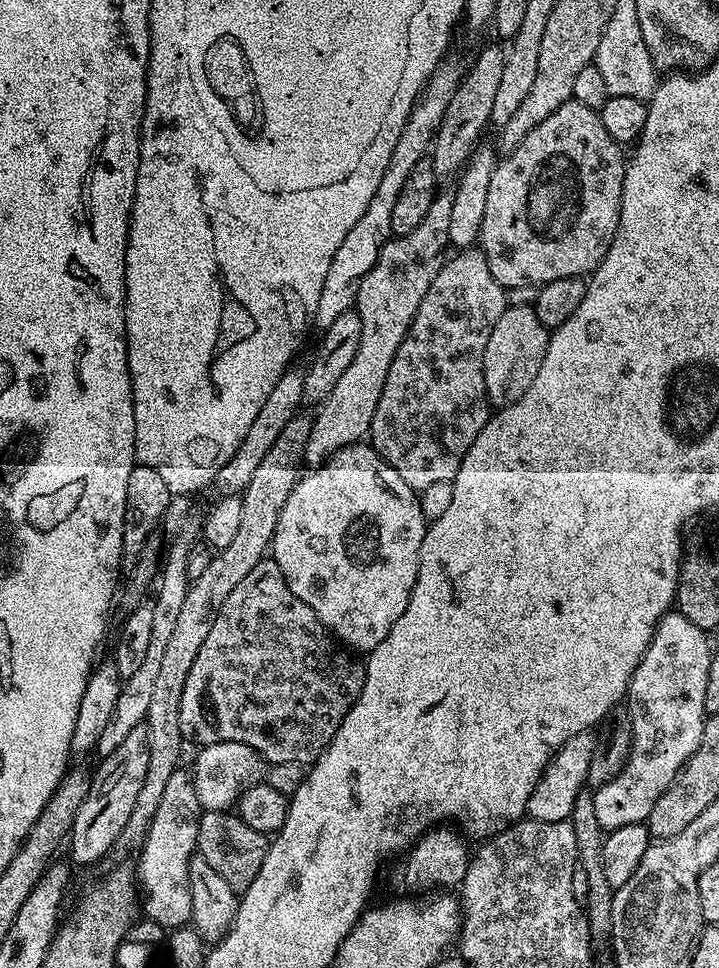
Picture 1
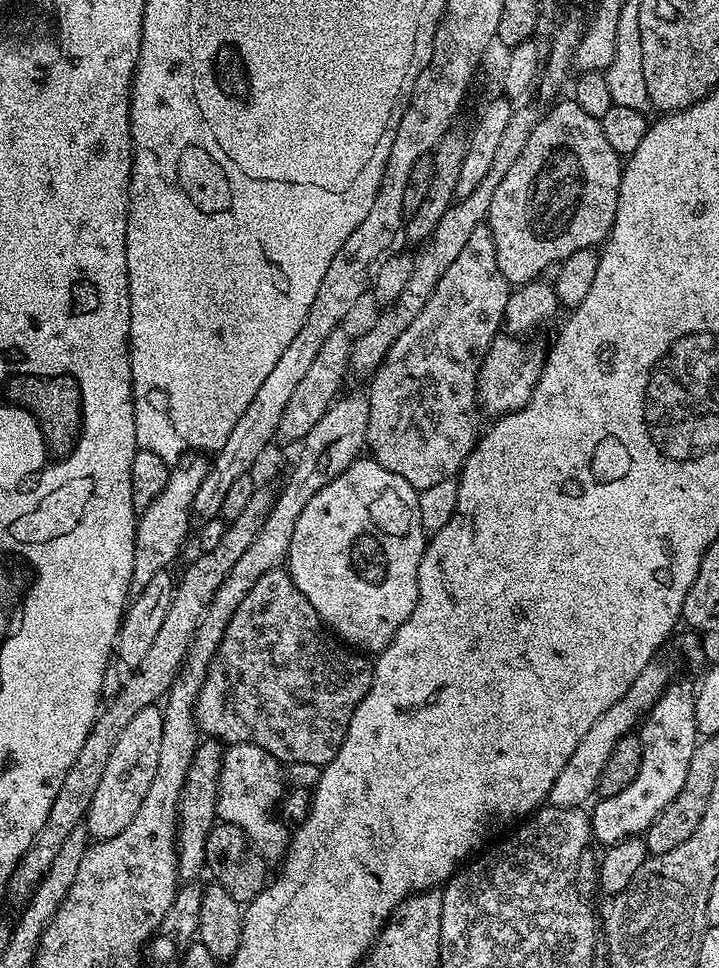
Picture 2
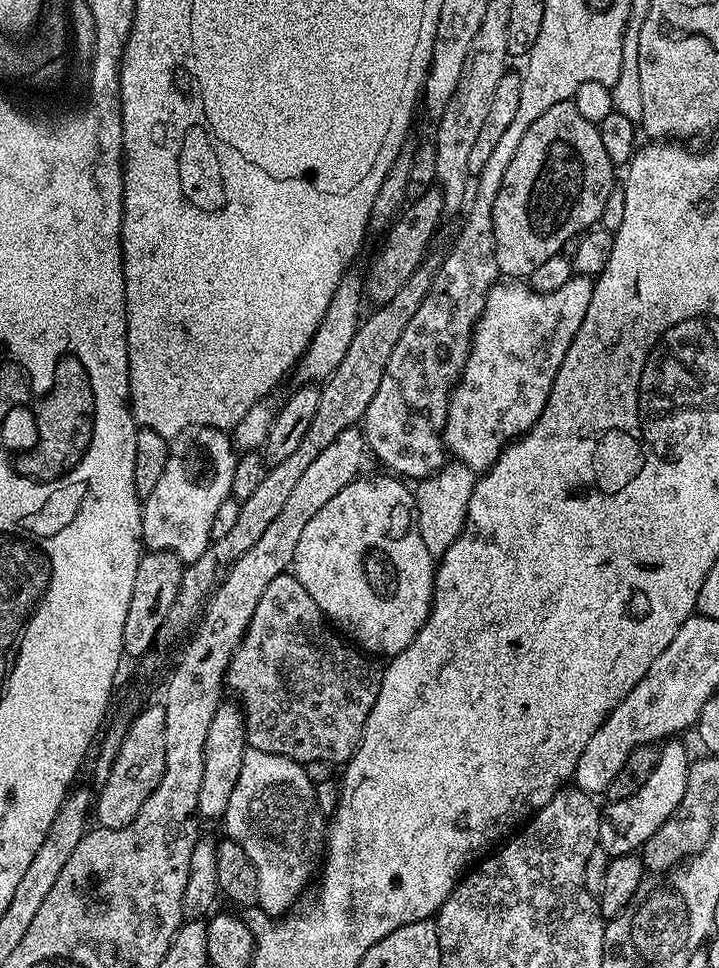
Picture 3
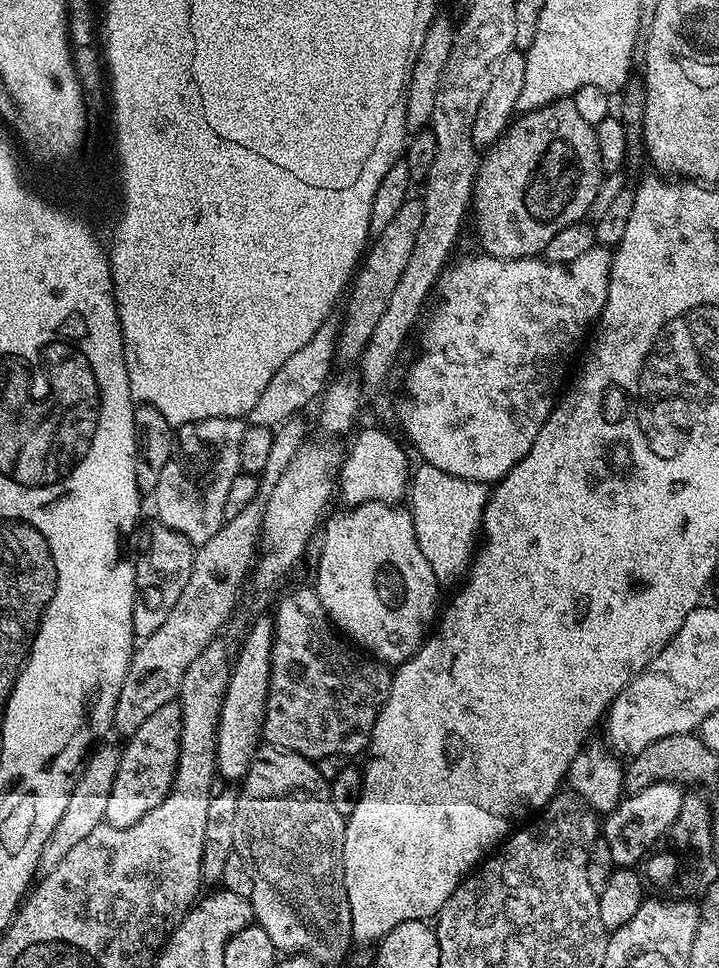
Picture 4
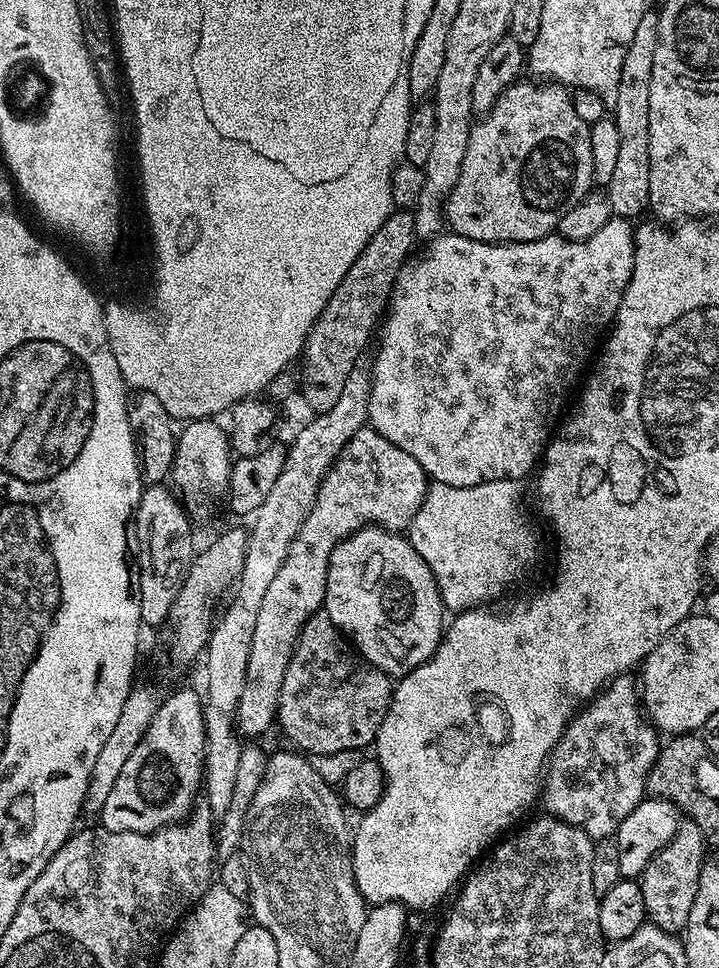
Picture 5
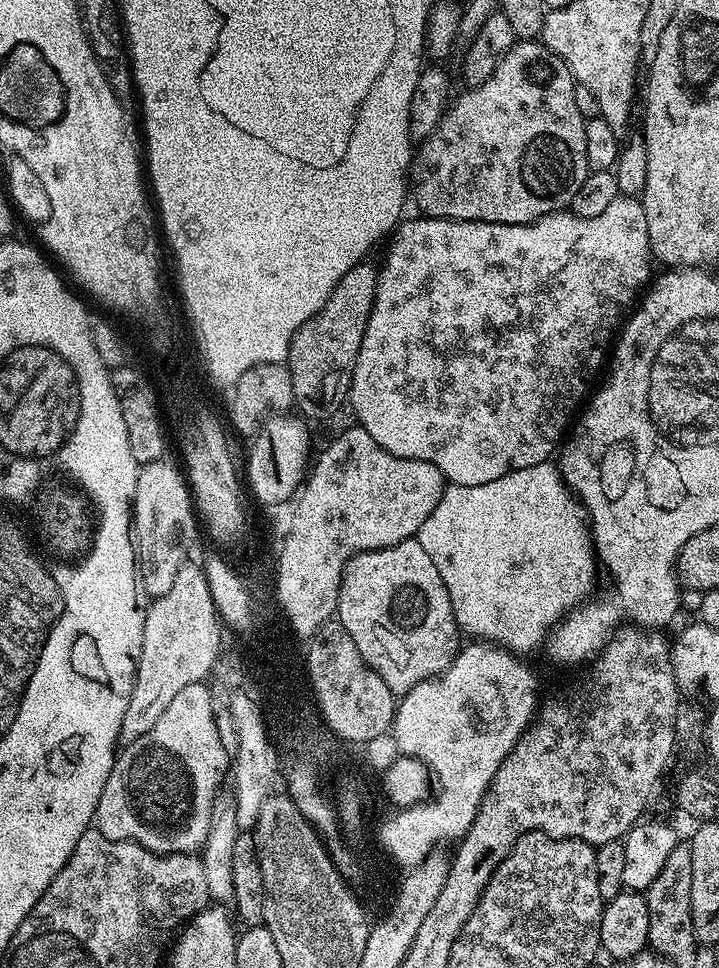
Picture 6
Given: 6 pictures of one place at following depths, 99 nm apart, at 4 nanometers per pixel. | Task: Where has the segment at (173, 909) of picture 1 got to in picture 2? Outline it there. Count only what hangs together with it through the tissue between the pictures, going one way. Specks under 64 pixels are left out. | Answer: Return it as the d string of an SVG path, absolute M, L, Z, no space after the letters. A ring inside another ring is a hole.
M201 739L200 745L194 750L184 789L180 791L180 805L176 815L176 864L180 868L180 880L184 882L195 881L200 870L202 872L205 867L207 836L218 823L216 799L220 781L220 761L223 760L224 754L225 749L221 741Z

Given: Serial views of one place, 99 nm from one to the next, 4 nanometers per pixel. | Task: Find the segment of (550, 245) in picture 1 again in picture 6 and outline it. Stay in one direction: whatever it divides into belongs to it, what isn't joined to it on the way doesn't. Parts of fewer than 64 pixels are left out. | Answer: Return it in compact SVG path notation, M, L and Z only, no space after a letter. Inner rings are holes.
M517 39L512 49L498 62L494 74L486 78L476 88L468 88L460 97L449 103L444 116L438 126L425 140L419 141L418 147L413 151L410 165L410 196L416 199L419 210L425 216L437 216L443 220L473 220L474 222L490 222L491 224L533 224L538 218L548 216L551 212L567 209L572 203L574 194L582 186L582 182L589 174L586 162L586 117L578 110L578 102L574 102L574 90L577 83L572 79L572 71L539 39Z

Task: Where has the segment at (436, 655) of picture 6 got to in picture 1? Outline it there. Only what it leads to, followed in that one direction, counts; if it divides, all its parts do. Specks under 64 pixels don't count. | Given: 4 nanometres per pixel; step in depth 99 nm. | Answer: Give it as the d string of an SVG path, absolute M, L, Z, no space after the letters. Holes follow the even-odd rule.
M361 442L335 452L326 463L301 475L290 498L286 498L286 506L282 506L270 556L278 562L286 586L318 614L333 637L349 649L361 648L361 653L367 654L390 634L394 622L402 618L406 602L410 602L425 531L419 495L402 482L398 470L389 466L371 443Z

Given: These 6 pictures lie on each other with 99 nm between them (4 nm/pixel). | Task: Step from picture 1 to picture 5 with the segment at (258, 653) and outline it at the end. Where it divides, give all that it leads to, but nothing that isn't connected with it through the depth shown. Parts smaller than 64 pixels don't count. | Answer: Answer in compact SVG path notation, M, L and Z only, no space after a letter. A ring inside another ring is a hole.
M323 610L314 613L310 619L302 626L300 636L296 639L294 646L294 654L290 658L290 666L286 666L286 678L282 678L282 694L278 702L278 710L276 711L276 718L278 721L278 728L284 731L284 736L289 740L289 745L295 746L301 753L312 755L335 754L342 750L367 749L375 741L378 730L382 726L382 722L386 718L386 710L392 701L393 681L382 670L378 670L372 663L369 662L365 656L361 656L355 648L352 647L347 636L343 632L339 632L334 626L334 622L330 622L330 618Z

